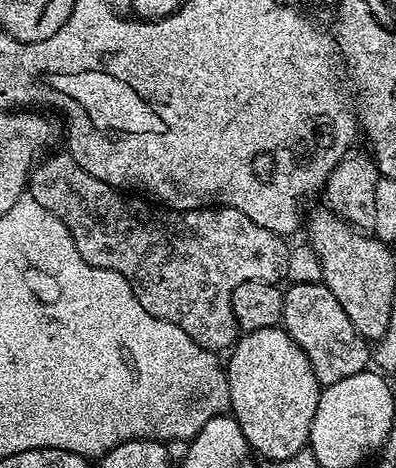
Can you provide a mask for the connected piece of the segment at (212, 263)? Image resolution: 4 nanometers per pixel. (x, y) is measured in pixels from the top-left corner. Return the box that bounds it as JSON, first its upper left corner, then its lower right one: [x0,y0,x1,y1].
[29,153,289,353]

